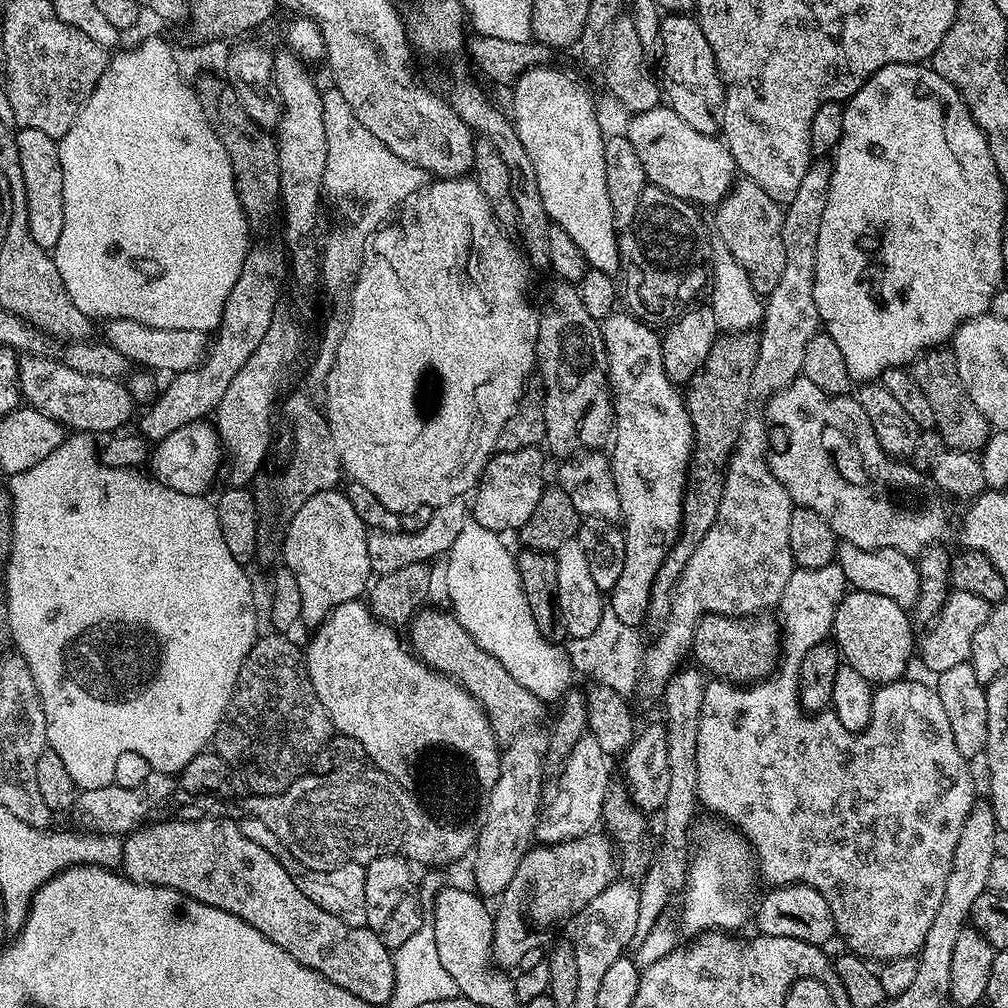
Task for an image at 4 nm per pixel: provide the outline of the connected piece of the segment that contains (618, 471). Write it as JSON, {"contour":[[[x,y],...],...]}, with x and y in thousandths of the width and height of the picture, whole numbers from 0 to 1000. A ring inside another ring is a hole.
{"contour":[[[623,308],[605,311],[595,321],[599,347],[603,350],[603,379],[607,391],[609,432],[605,437],[605,455],[609,478],[613,482],[613,494],[617,498],[615,516],[621,537],[621,558],[617,570],[605,588],[605,598],[614,616],[634,624],[640,618],[647,578],[675,530],[677,498],[683,478],[683,465],[687,455],[687,420],[680,394],[676,386],[663,376],[657,359],[656,330],[648,322],[632,317]]]}

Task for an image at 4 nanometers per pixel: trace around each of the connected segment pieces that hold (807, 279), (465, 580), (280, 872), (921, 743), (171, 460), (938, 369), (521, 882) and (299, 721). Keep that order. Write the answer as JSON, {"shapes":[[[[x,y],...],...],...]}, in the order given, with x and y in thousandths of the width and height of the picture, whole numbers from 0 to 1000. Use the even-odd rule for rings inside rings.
{"shapes":[[[[807,158],[800,169],[800,177],[796,177],[796,185],[792,185],[792,192],[778,206],[778,219],[776,220],[776,244],[780,244],[780,264],[776,267],[776,276],[772,284],[761,291],[758,304],[758,315],[752,326],[752,355],[748,359],[746,368],[746,387],[752,394],[761,395],[768,389],[775,389],[786,381],[798,368],[798,348],[800,339],[808,335],[808,331],[814,328],[812,304],[808,304],[808,288],[806,278],[810,275],[810,245],[812,244],[812,228],[815,224],[815,208],[819,208],[821,195],[821,182],[825,176],[825,164],[820,158]]],[[[465,514],[462,522],[458,522],[450,542],[446,542],[442,549],[444,561],[440,563],[440,579],[444,582],[444,595],[448,598],[446,607],[464,626],[466,633],[470,633],[470,637],[474,637],[474,641],[482,645],[482,649],[494,653],[494,657],[502,661],[506,673],[510,673],[514,681],[526,685],[526,688],[533,690],[537,696],[552,696],[568,678],[569,666],[566,655],[560,639],[542,637],[542,633],[534,629],[534,621],[530,621],[530,609],[526,605],[512,564],[512,552],[500,541],[500,536],[501,533],[497,529],[482,526],[482,522],[478,522],[473,516]]],[[[208,810],[199,813],[172,812],[168,817],[145,820],[139,819],[122,830],[121,865],[128,873],[158,881],[172,881],[196,895],[204,895],[204,899],[216,899],[216,903],[224,903],[240,911],[240,915],[248,915],[248,919],[264,927],[272,938],[280,938],[288,950],[296,950],[300,958],[319,966],[319,970],[331,974],[331,978],[347,982],[351,990],[359,990],[359,994],[367,994],[370,998],[384,997],[388,993],[391,986],[390,945],[381,938],[380,928],[364,919],[347,919],[339,915],[339,911],[308,895],[308,891],[296,883],[292,871],[284,867],[280,855],[276,855],[268,843],[256,839],[256,835],[244,831],[235,814]]],[[[826,558],[811,563],[787,563],[784,577],[780,577],[780,585],[776,585],[776,593],[772,600],[772,607],[778,610],[778,615],[776,614],[776,650],[770,666],[741,681],[713,673],[703,674],[699,678],[696,712],[692,716],[690,787],[695,799],[699,803],[702,801],[707,811],[713,812],[720,818],[725,818],[746,839],[752,850],[752,869],[757,876],[759,873],[759,878],[799,877],[812,883],[812,887],[819,891],[819,899],[823,899],[823,907],[829,916],[832,932],[835,931],[841,936],[840,943],[855,948],[862,954],[876,954],[909,948],[912,945],[919,931],[919,923],[923,923],[923,915],[927,915],[927,907],[931,907],[935,887],[938,887],[938,871],[942,871],[942,859],[946,855],[946,839],[950,839],[950,827],[954,827],[954,819],[964,802],[970,798],[970,792],[968,778],[964,775],[964,766],[960,763],[961,751],[950,748],[950,739],[946,737],[946,728],[942,725],[942,715],[938,712],[935,692],[931,692],[929,684],[924,678],[916,679],[913,675],[894,673],[888,675],[886,679],[872,680],[865,688],[865,707],[858,726],[839,724],[839,720],[831,716],[828,706],[824,704],[803,708],[795,702],[796,653],[800,653],[800,645],[822,634],[827,609],[842,583],[839,569],[835,569],[835,562],[831,559]]],[[[205,416],[188,419],[178,427],[173,427],[165,436],[158,438],[149,448],[149,471],[161,482],[169,482],[169,486],[177,486],[181,490],[202,492],[205,484],[220,468],[220,457],[224,448],[218,438],[218,430]]],[[[937,343],[914,349],[904,362],[903,369],[908,374],[911,383],[915,385],[915,389],[919,391],[924,406],[927,407],[927,428],[937,437],[938,441],[950,448],[971,449],[977,438],[980,438],[982,422],[974,411],[974,407],[970,407],[970,403],[966,403],[966,399],[962,399],[962,391],[958,391],[958,383],[954,383],[954,375],[950,375],[950,359],[946,355],[946,351]]],[[[590,823],[583,825],[580,829],[569,831],[567,834],[556,834],[553,837],[536,837],[535,839],[529,839],[524,842],[524,846],[518,851],[518,855],[514,855],[514,863],[510,863],[510,871],[506,871],[506,879],[502,879],[499,889],[495,890],[493,900],[490,905],[490,931],[488,932],[488,950],[491,959],[496,962],[512,962],[517,953],[517,949],[520,949],[521,945],[525,944],[525,941],[529,941],[538,937],[535,925],[540,925],[543,921],[548,921],[551,917],[556,917],[560,912],[563,914],[571,908],[583,895],[588,894],[593,887],[601,883],[606,879],[607,875],[612,872],[613,869],[613,846],[604,830],[600,828],[598,824]]],[[[259,630],[257,634],[255,634],[254,640],[248,645],[248,649],[242,654],[238,662],[236,677],[230,689],[230,695],[227,696],[224,708],[216,720],[212,735],[212,744],[214,747],[234,765],[235,770],[242,775],[245,785],[256,790],[275,790],[277,786],[283,786],[297,770],[303,769],[303,767],[307,765],[310,754],[315,748],[315,744],[319,744],[319,740],[331,728],[331,723],[327,716],[327,708],[323,708],[322,702],[319,701],[319,696],[315,696],[315,688],[312,688],[312,681],[306,672],[306,661],[302,658],[302,647],[300,646],[299,640],[297,643],[292,636],[286,635],[290,633],[287,633],[285,630],[269,630],[270,631]]]]}

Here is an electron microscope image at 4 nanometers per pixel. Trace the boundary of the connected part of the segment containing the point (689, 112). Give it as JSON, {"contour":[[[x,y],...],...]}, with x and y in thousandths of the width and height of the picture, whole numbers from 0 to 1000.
{"contour":[[[663,14],[656,19],[654,56],[653,79],[662,106],[669,108],[677,121],[688,125],[688,129],[710,135],[716,127],[718,82],[710,68],[708,50],[704,50],[704,42],[700,42],[700,34],[696,34],[696,26],[689,15]]]}

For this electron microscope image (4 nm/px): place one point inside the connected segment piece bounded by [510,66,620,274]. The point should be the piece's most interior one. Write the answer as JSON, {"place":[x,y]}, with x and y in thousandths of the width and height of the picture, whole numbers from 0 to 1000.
{"place":[551,115]}

